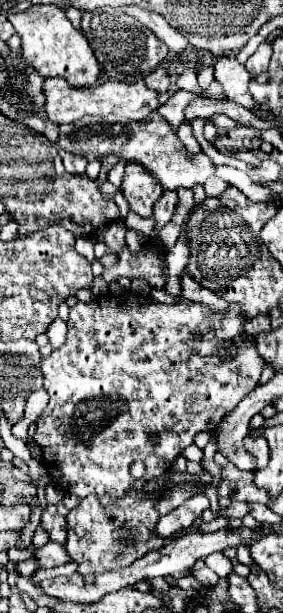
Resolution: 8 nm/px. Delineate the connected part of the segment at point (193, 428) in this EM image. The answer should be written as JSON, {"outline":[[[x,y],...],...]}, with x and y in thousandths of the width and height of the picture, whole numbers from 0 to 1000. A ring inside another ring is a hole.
{"outline":[[[364,481],[336,491],[314,494],[272,494],[265,501],[251,501],[244,520],[237,520],[237,556],[208,568],[191,569],[184,576],[145,587],[145,605],[152,605],[152,631],[173,641],[173,661],[166,667],[138,677],[131,684],[131,706],[117,710],[117,719],[145,729],[152,736],[152,755],[166,762],[166,772],[180,778],[180,785],[194,788],[194,794],[208,794],[223,804],[258,804],[272,811],[307,811],[322,804],[336,804],[357,817],[392,814],[392,821],[435,814],[449,804],[463,801],[498,801],[512,791],[512,781],[555,781],[569,775],[583,775],[618,746],[640,742],[640,736],[654,729],[668,729],[682,723],[682,713],[703,703],[753,703],[767,687],[781,687],[781,680],[809,670],[830,667],[837,654],[852,654],[887,635],[908,631],[908,622],[922,615],[929,605],[929,589],[908,576],[908,569],[894,569],[894,550],[866,546],[859,540],[859,527],[866,520],[837,517],[837,498],[816,498],[809,504],[809,517],[781,520],[760,517],[746,527],[724,520],[731,501],[703,498],[703,494],[675,494],[661,488],[633,488],[625,498],[583,498],[562,494],[534,485],[498,485],[498,481],[470,481],[470,485],[413,485],[413,481]],[[498,749],[519,759],[519,775],[505,781],[470,781],[456,759],[470,752]]]}

